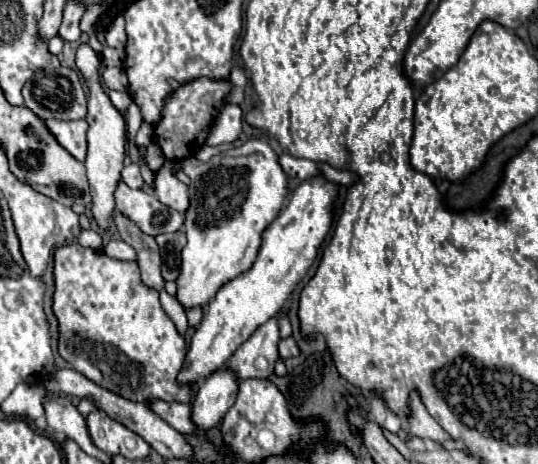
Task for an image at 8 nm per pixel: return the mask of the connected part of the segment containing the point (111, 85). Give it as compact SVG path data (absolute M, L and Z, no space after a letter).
M105 68L101 82L109 88L109 90L127 90L127 76L121 68Z

